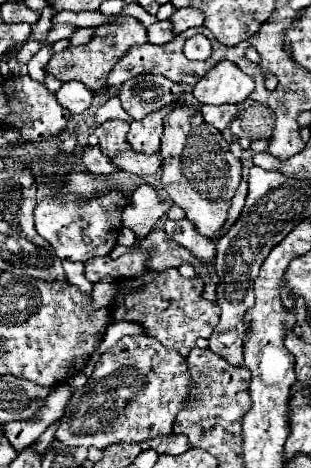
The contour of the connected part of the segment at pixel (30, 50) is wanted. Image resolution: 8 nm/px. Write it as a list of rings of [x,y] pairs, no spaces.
[[[35,40],[25,42],[23,48],[21,48],[19,54],[17,54],[17,62],[19,62],[19,64],[27,64],[27,62],[29,62],[37,52],[39,52],[41,46],[43,46],[43,44],[41,44],[41,42],[35,42]]]

